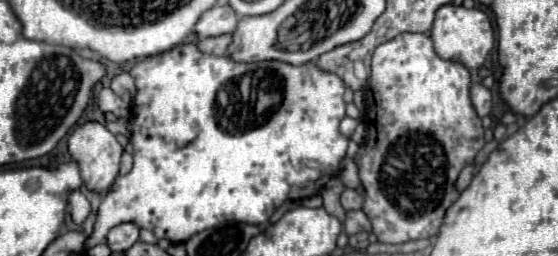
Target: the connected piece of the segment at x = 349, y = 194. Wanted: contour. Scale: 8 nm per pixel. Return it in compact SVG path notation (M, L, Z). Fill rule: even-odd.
M344 189L342 195L340 195L340 203L346 211L352 211L352 209L360 209L362 207L362 197L354 191L354 189Z

